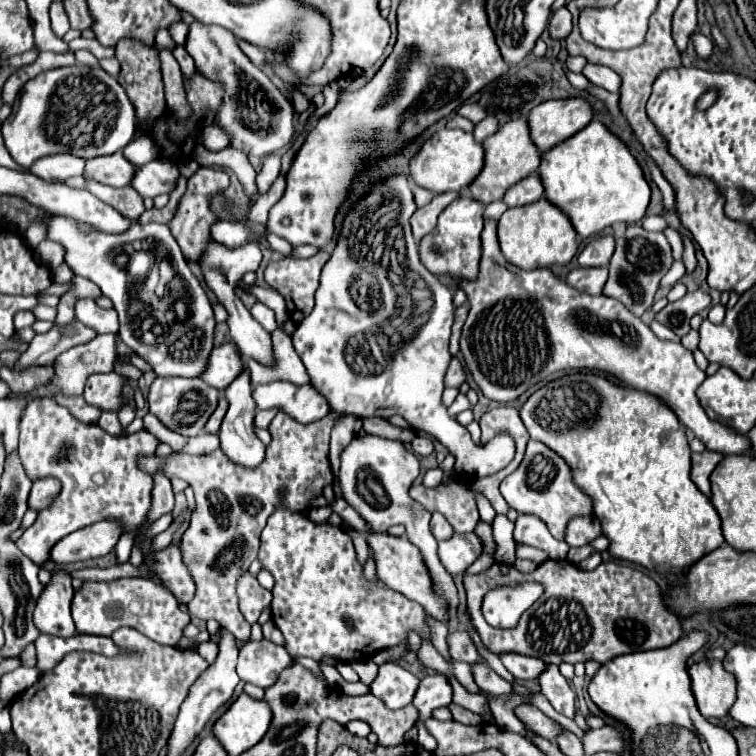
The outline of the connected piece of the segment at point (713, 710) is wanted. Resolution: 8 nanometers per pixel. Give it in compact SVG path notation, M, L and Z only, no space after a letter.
M700 661L694 663L690 669L692 679L692 693L696 697L698 711L710 719L710 717L724 717L736 701L736 685L734 677L724 671L722 663L712 661Z

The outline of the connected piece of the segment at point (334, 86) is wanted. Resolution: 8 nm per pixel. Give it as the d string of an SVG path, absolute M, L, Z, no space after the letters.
M330 83L330 85L326 85L326 87L322 89L324 97L326 97L326 103L324 103L320 109L316 109L316 111L314 111L314 117L312 117L312 119L316 119L318 115L322 115L322 113L330 111L330 109L336 105L336 101L338 101L338 91L340 91L338 83Z

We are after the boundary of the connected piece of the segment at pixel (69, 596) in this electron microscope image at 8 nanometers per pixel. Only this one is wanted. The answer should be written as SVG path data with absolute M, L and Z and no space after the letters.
M64 569L52 571L50 583L44 585L36 603L34 625L38 625L38 629L48 635L58 635L58 637L76 635L71 615L73 596L74 587L70 573Z

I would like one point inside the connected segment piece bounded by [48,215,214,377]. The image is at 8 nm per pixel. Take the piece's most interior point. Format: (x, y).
(172, 330)

